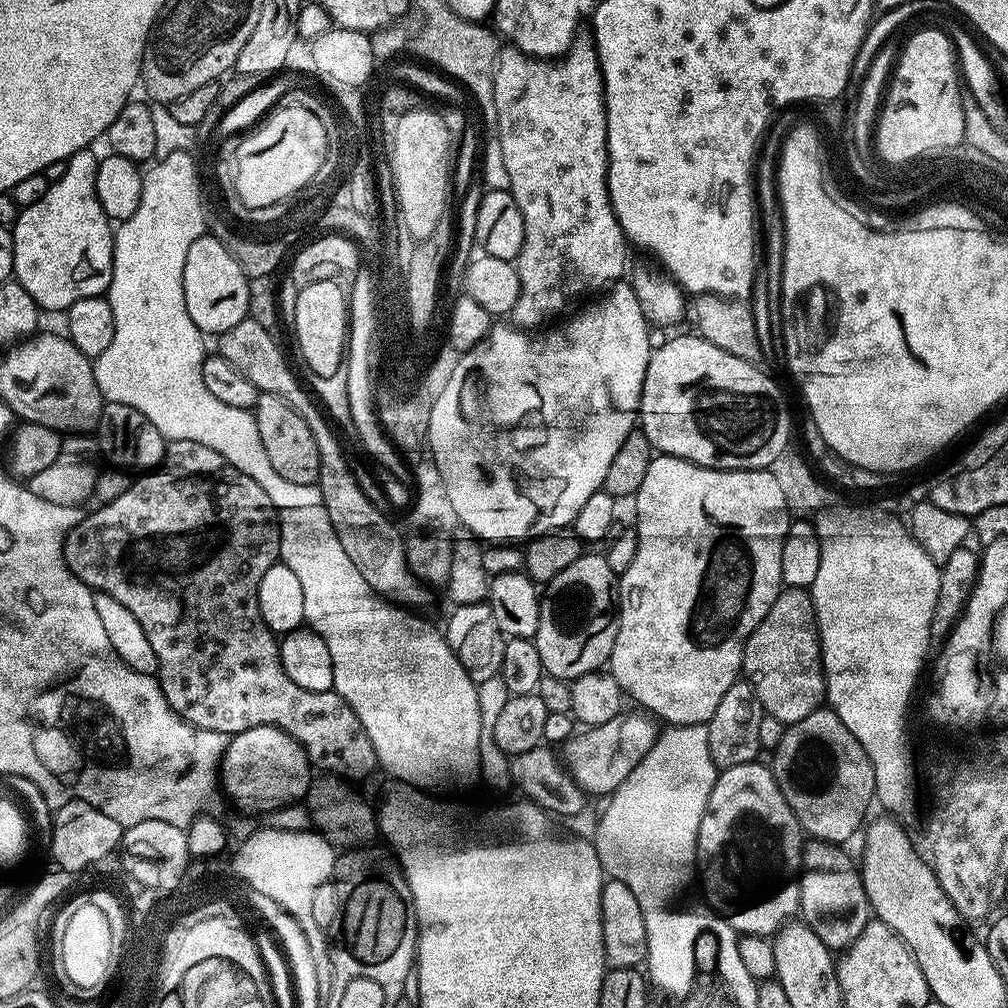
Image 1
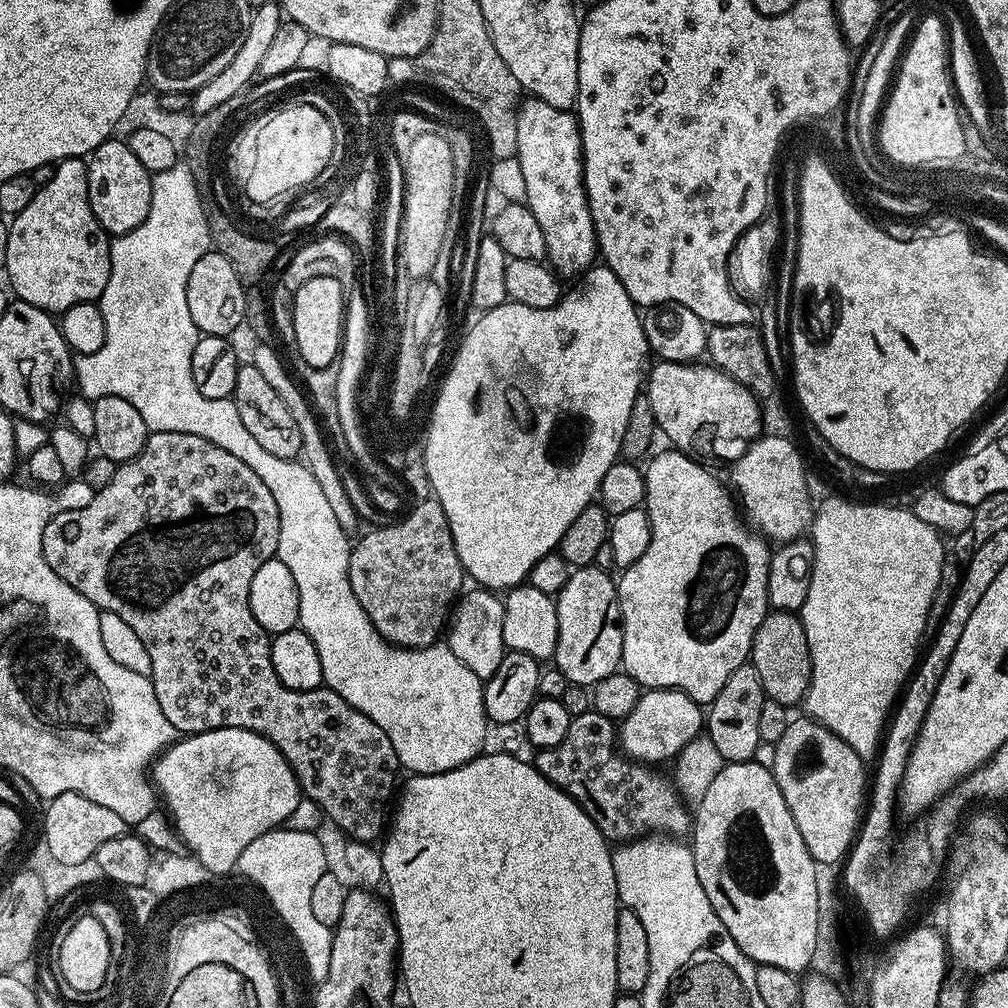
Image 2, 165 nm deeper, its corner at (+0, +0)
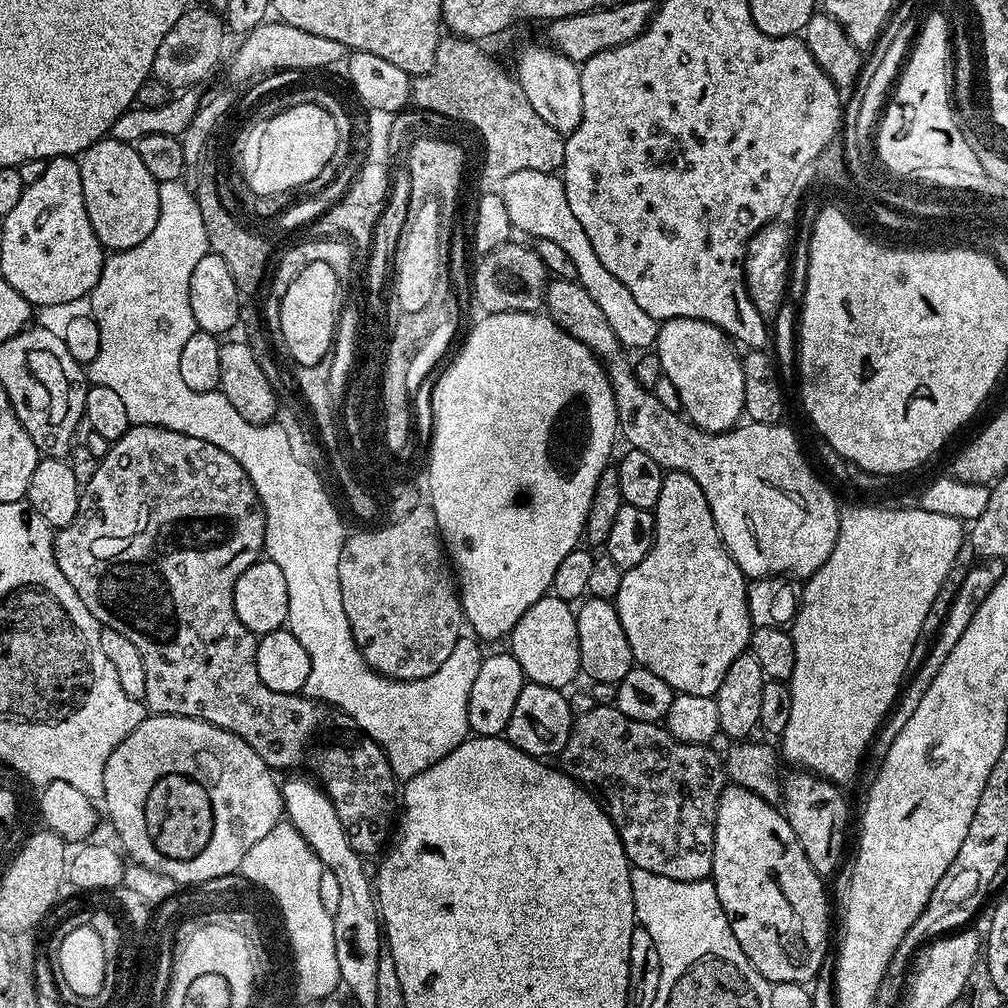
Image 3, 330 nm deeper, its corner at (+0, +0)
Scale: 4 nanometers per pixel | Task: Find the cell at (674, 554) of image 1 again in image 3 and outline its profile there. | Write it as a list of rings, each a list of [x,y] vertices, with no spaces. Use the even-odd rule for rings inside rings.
[[[669,471],[665,475],[662,482],[662,494],[658,494],[654,515],[656,517],[656,537],[650,546],[650,554],[646,554],[646,558],[642,558],[642,562],[638,562],[638,566],[625,571],[622,578],[622,586],[618,590],[614,601],[616,613],[620,616],[622,630],[626,630],[626,638],[630,642],[632,659],[639,667],[658,674],[658,678],[662,678],[662,682],[666,682],[677,693],[685,692],[686,694],[715,697],[718,686],[722,686],[722,678],[726,674],[726,670],[730,670],[730,662],[734,662],[734,658],[745,655],[749,651],[752,642],[754,625],[748,609],[749,581],[738,566],[738,562],[734,562],[734,558],[728,553],[728,548],[722,542],[722,538],[716,529],[714,518],[710,514],[710,506],[706,502],[706,494],[702,494],[698,482],[694,482],[694,478],[690,478],[690,474]]]

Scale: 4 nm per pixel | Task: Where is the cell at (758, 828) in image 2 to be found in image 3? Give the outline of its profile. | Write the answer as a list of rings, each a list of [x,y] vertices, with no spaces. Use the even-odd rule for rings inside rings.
[[[737,786],[725,787],[718,802],[716,821],[714,822],[714,858],[712,859],[710,879],[712,885],[716,887],[718,902],[722,902],[722,910],[728,915],[734,938],[738,938],[738,946],[742,946],[746,958],[756,967],[758,974],[765,976],[772,984],[794,982],[795,984],[807,985],[808,979],[823,966],[824,955],[828,952],[828,896],[824,893],[825,881],[816,873],[814,866],[810,866],[790,822],[777,805],[764,801],[762,797],[749,789]]]

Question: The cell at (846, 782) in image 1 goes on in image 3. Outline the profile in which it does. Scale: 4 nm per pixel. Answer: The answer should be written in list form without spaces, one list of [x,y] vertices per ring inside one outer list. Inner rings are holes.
[[[803,770],[793,771],[793,776],[783,781],[782,811],[790,822],[810,866],[814,866],[821,878],[840,864],[844,856],[844,831],[848,828],[848,800],[843,796],[841,785],[823,776]]]

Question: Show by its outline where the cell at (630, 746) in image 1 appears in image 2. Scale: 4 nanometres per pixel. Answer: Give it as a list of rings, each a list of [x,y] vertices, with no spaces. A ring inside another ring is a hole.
[[[650,688],[641,691],[638,706],[630,710],[630,714],[618,724],[618,747],[629,760],[643,762],[649,766],[659,765],[659,760],[675,761],[683,748],[696,736],[701,735],[706,728],[706,712],[700,703],[690,698],[685,692],[676,688]]]

